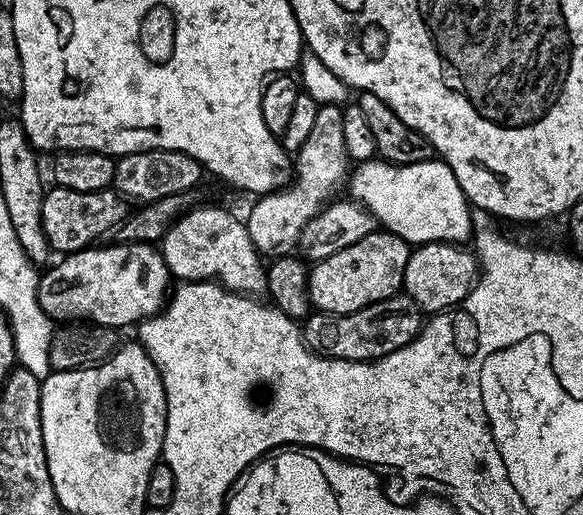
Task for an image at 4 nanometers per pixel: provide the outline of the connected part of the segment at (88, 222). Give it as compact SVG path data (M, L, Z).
M55 185L49 186L44 192L42 201L42 229L46 233L46 241L53 252L71 253L83 251L85 247L95 244L104 234L115 232L116 226L130 213L127 202L115 190L95 191L94 193L78 193L74 189L66 189Z

